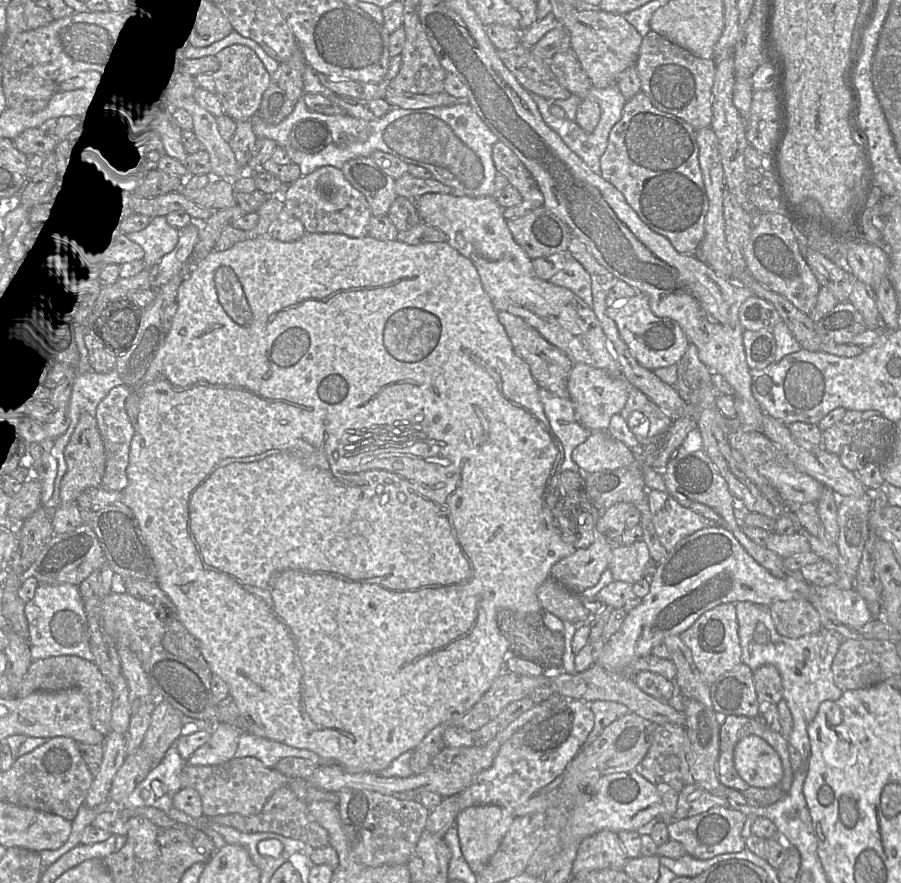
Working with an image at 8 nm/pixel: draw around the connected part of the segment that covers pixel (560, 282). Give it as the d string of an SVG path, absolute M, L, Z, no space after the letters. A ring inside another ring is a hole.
M572 256L567 259L565 267L551 277L551 283L571 290L592 308L593 298L590 274Z

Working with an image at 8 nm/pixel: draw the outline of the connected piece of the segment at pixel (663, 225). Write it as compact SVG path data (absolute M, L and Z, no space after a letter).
M643 91L627 100L622 118L612 128L600 160L601 176L623 194L639 218L653 231L666 237L677 252L695 252L705 235L708 197L699 164L696 130L685 120L657 108Z

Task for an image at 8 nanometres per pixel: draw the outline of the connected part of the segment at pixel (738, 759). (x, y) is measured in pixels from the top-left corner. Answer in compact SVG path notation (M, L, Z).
M756 735L739 740L734 750L734 766L740 777L752 787L770 788L783 779L780 756Z

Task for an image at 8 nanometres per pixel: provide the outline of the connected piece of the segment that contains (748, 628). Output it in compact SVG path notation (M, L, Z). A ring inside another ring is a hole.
M740 601L735 603L736 606L736 613L737 613L737 619L738 619L738 635L739 635L739 640L740 640L740 645L742 649L742 663L746 664L751 670L755 670L758 667L766 664L772 664L774 665L780 672L781 677L782 677L782 683L783 683L783 688L784 688L784 695L783 698L786 700L791 713L793 717L793 729L792 732L788 738L788 744L796 748L800 755L801 755L801 766L806 766L807 772L809 771L810 767L810 758L811 758L811 746L810 746L810 739L808 735L808 726L810 723L813 721L815 716L818 713L818 710L820 708L820 705L825 702L825 701L835 701L838 700L842 694L843 691L836 685L834 681L834 676L833 676L833 670L832 670L832 665L835 659L835 656L841 646L841 643L843 642L843 639L840 637L840 635L835 632L835 631L830 631L827 629L822 628L820 631L813 633L813 634L808 634L805 636L802 636L800 638L792 639L792 638L787 638L785 636L782 636L776 629L773 618L770 612L770 606L763 606L763 605L758 605L749 601Z

